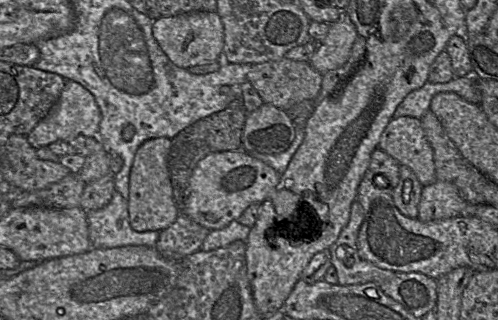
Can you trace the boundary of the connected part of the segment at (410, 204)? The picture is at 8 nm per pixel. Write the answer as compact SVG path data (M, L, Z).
M400 165L400 179L393 190L392 198L395 206L404 216L418 218L422 188L413 171L407 166Z

